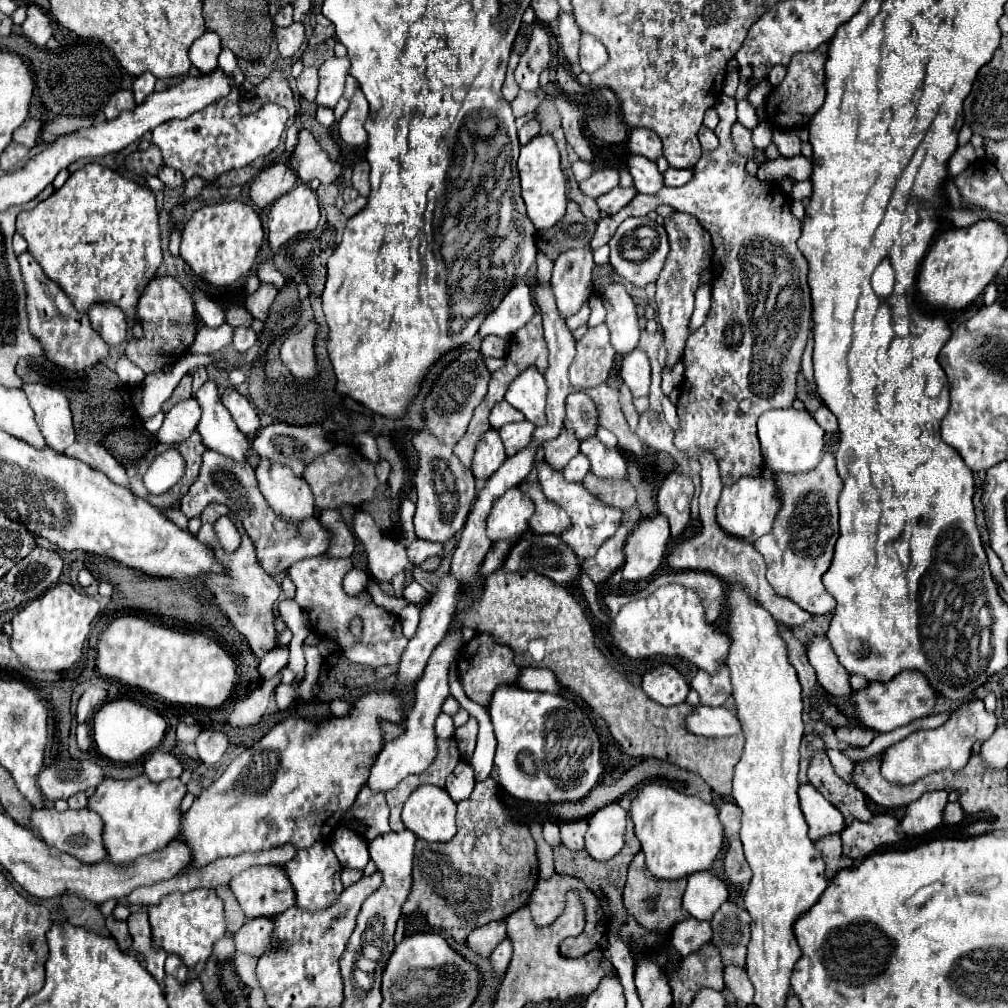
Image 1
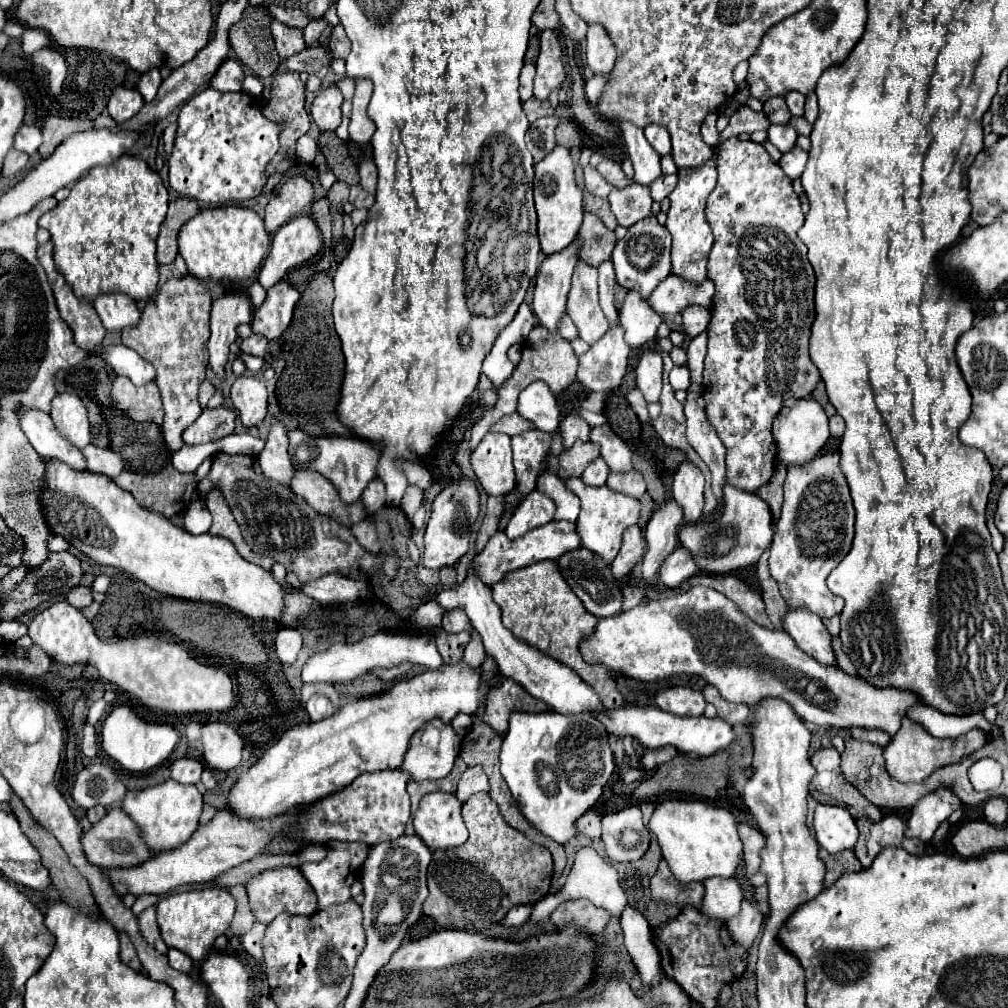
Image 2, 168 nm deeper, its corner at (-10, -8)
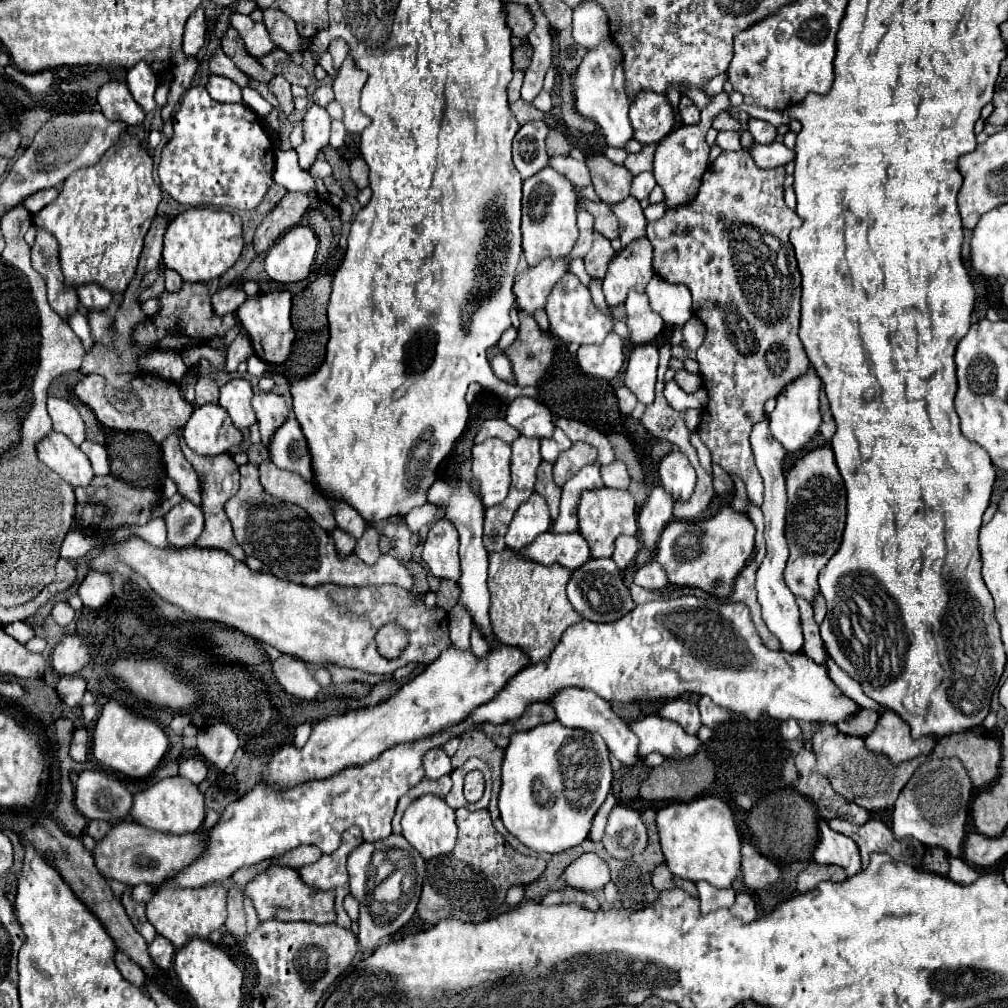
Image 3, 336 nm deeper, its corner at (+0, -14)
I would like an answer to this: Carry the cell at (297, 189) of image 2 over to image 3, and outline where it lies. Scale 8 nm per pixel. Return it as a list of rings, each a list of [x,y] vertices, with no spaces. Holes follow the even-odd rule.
[[[285,193],[281,203],[275,207],[275,211],[271,211],[257,227],[253,237],[255,253],[261,255],[269,251],[271,243],[275,243],[283,233],[295,227],[309,211],[309,207],[311,207],[311,201],[307,193]]]

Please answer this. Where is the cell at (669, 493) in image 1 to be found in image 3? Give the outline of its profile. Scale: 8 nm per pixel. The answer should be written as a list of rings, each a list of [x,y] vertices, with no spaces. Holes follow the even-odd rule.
[[[671,451],[659,461],[659,477],[667,491],[671,491],[673,499],[687,501],[695,487],[695,469],[689,459],[681,451]]]

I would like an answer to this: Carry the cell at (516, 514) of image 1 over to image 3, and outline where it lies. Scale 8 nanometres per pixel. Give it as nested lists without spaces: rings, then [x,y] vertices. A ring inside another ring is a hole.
[[[533,493],[529,497],[529,501],[517,509],[517,513],[509,525],[509,531],[505,535],[507,547],[519,551],[519,549],[531,545],[537,535],[547,531],[549,523],[551,523],[551,519],[549,519],[547,501],[543,499],[543,495]]]

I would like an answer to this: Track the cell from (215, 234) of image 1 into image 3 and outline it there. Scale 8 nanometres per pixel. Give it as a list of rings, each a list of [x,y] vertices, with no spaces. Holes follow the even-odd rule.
[[[191,207],[179,213],[165,229],[163,265],[181,275],[187,283],[207,283],[221,277],[235,265],[243,251],[241,219],[235,213],[211,207]]]

